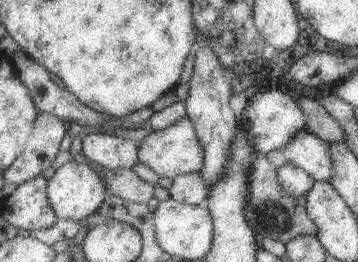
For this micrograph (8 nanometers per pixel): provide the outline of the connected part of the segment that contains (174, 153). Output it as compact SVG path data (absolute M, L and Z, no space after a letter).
M187 115L176 124L165 129L151 132L142 142L141 162L147 165L159 177L167 177L174 181L178 176L189 173L200 173L205 168L205 148L198 138L196 126Z

